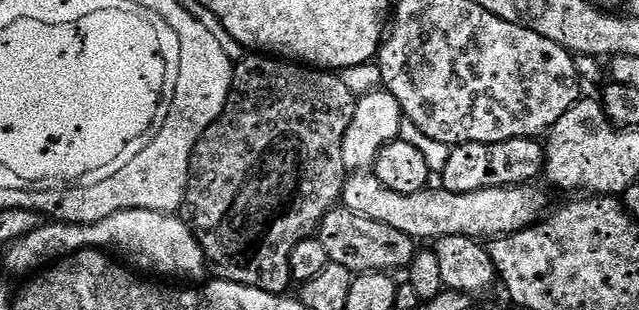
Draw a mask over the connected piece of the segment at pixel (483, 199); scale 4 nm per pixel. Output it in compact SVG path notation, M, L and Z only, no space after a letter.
M354 173L345 180L340 203L345 210L390 225L392 229L398 229L415 241L437 241L446 235L467 235L469 239L489 241L504 235L513 235L515 231L531 226L539 218L538 206L542 199L530 187L533 186L514 185L502 190L484 187L477 191L427 189L404 195L392 193L392 189L385 187L373 173Z

